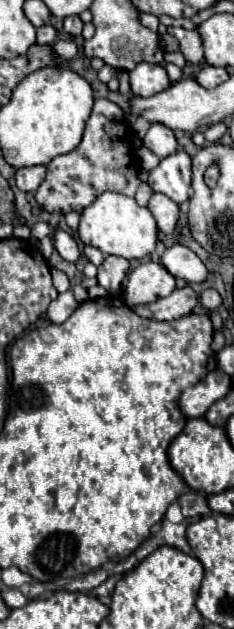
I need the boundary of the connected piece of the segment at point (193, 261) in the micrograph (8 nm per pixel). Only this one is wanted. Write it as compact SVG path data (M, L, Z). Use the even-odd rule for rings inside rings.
M182 244L170 246L162 254L160 262L174 278L182 278L186 282L204 282L206 274L208 274L204 262L190 248L186 248Z

